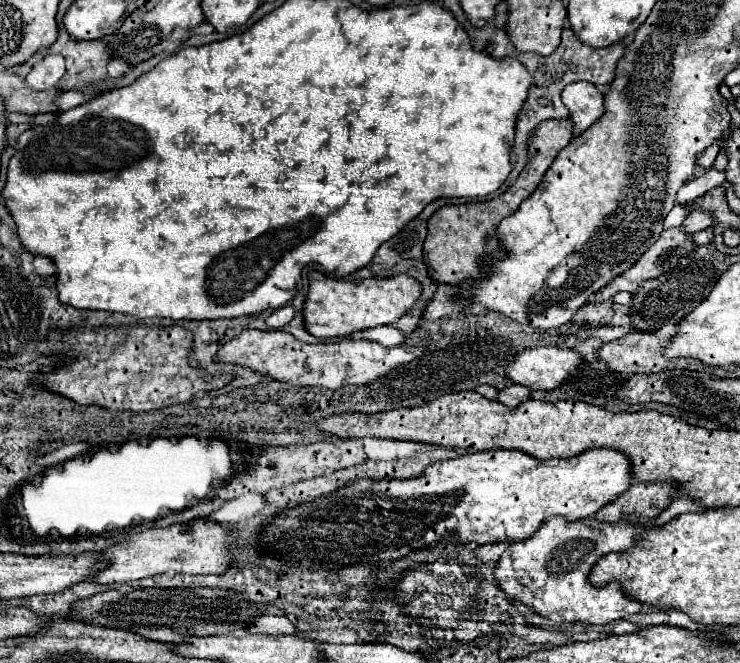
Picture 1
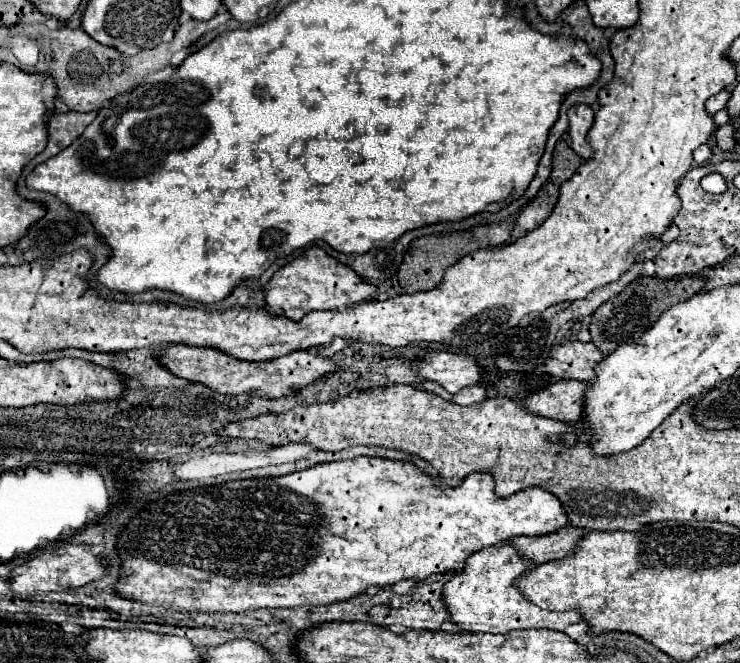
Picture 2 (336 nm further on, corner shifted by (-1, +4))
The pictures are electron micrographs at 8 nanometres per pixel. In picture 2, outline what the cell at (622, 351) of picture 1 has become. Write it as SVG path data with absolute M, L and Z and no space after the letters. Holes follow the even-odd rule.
M569 340L551 348L545 362L545 372L555 378L591 382L595 376L595 366L601 358L603 354L595 348L595 344Z

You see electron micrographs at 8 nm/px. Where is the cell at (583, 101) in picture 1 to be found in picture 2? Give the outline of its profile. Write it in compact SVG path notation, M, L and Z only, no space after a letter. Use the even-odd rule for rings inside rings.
M575 106L571 108L569 112L569 120L571 120L571 126L569 126L569 138L571 138L571 148L583 158L583 160L591 160L593 156L593 150L587 142L587 132L591 130L593 126L593 120L595 120L595 114L589 106Z

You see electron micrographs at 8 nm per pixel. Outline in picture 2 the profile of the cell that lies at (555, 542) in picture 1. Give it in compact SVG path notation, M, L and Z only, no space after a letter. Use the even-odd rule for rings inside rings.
M499 544L499 546L489 546L483 548L475 554L471 554L465 562L465 568L461 572L457 572L445 586L443 586L443 602L445 608L449 610L451 622L455 622L461 630L465 632L475 632L475 634L507 634L511 630L527 630L527 628L547 628L547 630L557 630L563 632L569 624L577 624L581 622L581 614L579 612L551 612L551 610L541 610L535 604L529 604L519 590L513 586L513 580L517 580L525 570L531 570L535 564L525 564L525 560L521 560L521 556L517 556L513 552L513 548L509 548L509 544Z

